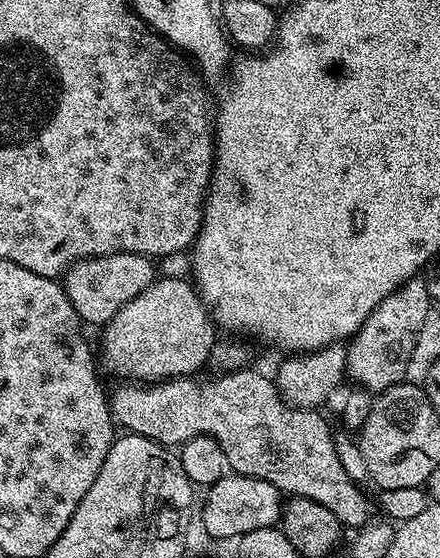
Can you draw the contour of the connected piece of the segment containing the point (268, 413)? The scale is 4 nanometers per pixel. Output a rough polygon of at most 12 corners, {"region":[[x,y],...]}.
{"region":[[251,370],[120,384],[124,430],[372,522],[320,412]]}

